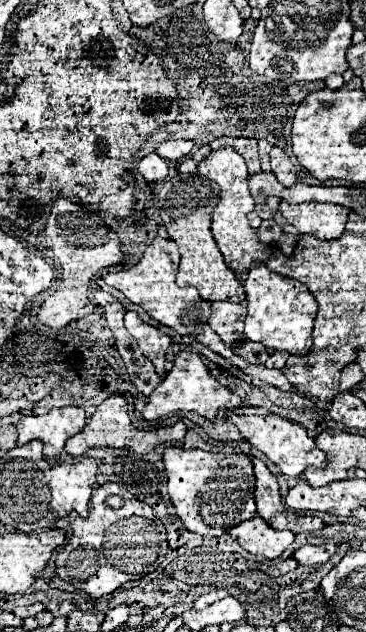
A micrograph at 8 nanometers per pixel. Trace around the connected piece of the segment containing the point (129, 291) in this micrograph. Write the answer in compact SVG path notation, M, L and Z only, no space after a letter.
M155 238L155 240L147 246L145 254L141 256L141 260L139 260L133 268L129 268L129 270L119 270L119 272L107 272L107 274L103 276L103 280L105 280L109 286L121 290L121 292L127 296L127 300L131 300L133 304L141 306L141 308L143 308L151 318L155 318L159 324L171 326L171 328L175 328L179 334L189 334L189 336L193 336L197 342L207 344L207 346L209 346L211 350L215 350L217 354L229 358L229 360L231 360L237 368L241 368L245 374L257 376L259 380L265 380L267 384L277 386L279 390L297 392L297 390L291 386L291 382L285 380L285 376L283 376L281 370L269 370L269 368L265 368L263 364L261 364L261 366L259 366L259 364L249 364L247 360L235 356L235 354L219 340L219 336L217 336L217 334L209 328L209 324L207 324L207 318L209 318L209 302L205 302L205 300L199 296L199 292L197 292L195 288L191 288L191 286L189 286L189 288L179 288L179 286L177 286L175 281L179 262L180 253L179 250L177 250L177 244L175 244L173 240L169 240L169 238Z

